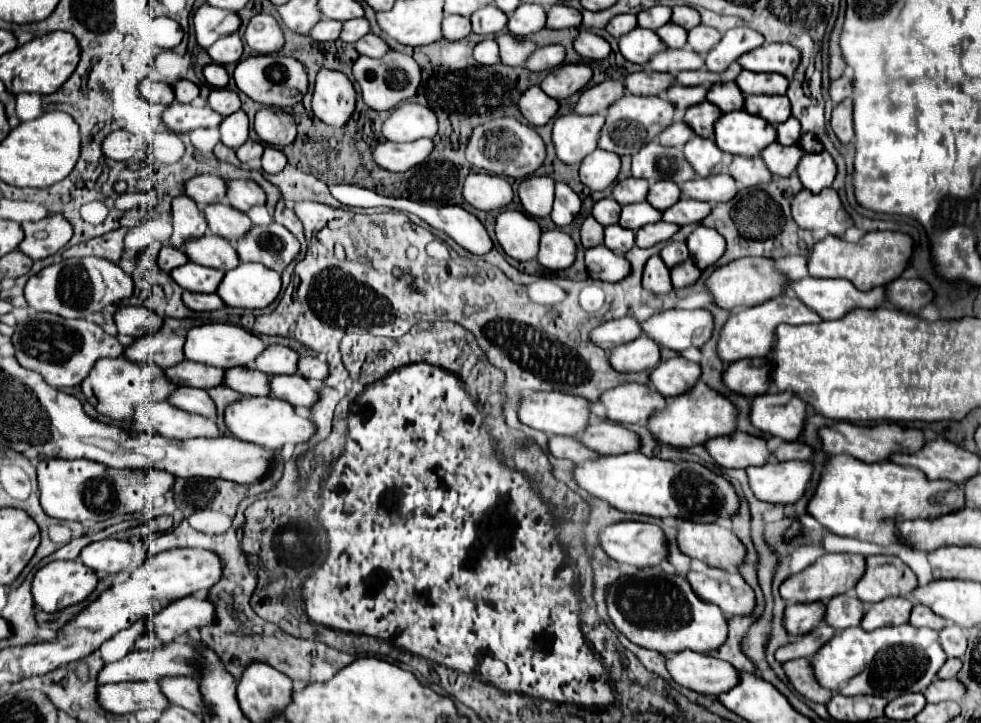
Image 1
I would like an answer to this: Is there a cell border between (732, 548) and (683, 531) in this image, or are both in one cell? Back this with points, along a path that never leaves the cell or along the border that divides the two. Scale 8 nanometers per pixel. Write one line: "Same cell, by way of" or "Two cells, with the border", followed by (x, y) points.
Same cell, by way of (711, 545)

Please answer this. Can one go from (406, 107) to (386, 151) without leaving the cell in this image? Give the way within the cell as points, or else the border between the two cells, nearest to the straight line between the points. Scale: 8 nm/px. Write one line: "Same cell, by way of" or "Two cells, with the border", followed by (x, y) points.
Two cells, with the border (384, 141), (405, 143), (412, 142), (413, 140), (418, 140), (419, 138), (432, 139)

